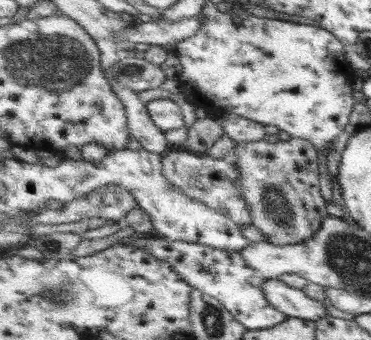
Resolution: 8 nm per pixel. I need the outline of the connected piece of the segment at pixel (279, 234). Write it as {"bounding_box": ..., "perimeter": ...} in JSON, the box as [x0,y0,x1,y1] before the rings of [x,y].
{"bounding_box":[234,138,328,246],"perimeter":[[[291,138],[288,142],[241,142],[234,152],[240,177],[236,185],[252,206],[253,224],[277,246],[307,241],[319,233],[328,218],[327,201],[321,196],[321,154],[313,142]]]}

